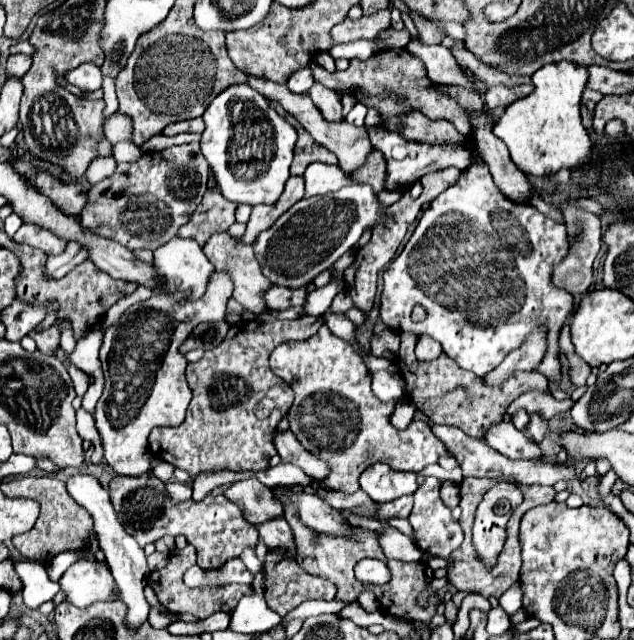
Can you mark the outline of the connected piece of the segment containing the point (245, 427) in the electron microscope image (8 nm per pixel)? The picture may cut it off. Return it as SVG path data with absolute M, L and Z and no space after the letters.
M312 315L274 323L234 323L228 341L206 351L200 361L188 363L186 379L192 389L192 401L186 419L178 427L156 427L150 431L148 445L152 455L188 471L190 477L222 469L266 471L270 457L276 455L270 435L294 401L288 383L270 371L268 357L284 341L310 339L322 323L324 319Z

